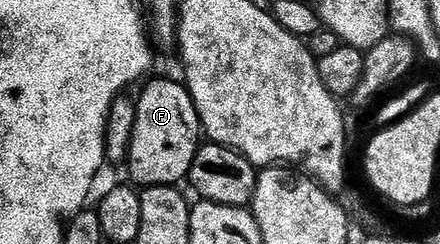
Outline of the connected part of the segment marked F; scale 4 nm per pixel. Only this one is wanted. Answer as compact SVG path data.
M164 77L151 81L143 86L140 97L135 98L134 135L130 139L126 170L140 187L179 186L180 180L183 182L189 176L195 155L202 146L200 116L187 84L167 81Z

